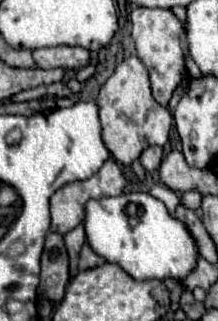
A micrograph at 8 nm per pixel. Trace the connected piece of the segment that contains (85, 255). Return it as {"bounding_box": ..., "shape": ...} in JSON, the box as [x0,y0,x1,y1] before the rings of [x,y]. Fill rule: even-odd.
{"bounding_box":[78,244,104,270],"shape":[[[88,244],[82,246],[82,250],[80,250],[80,258],[78,258],[78,268],[80,268],[80,270],[96,268],[96,266],[102,264],[102,262],[104,262],[104,260],[102,260],[98,254],[94,254],[92,248],[90,248]]]}

